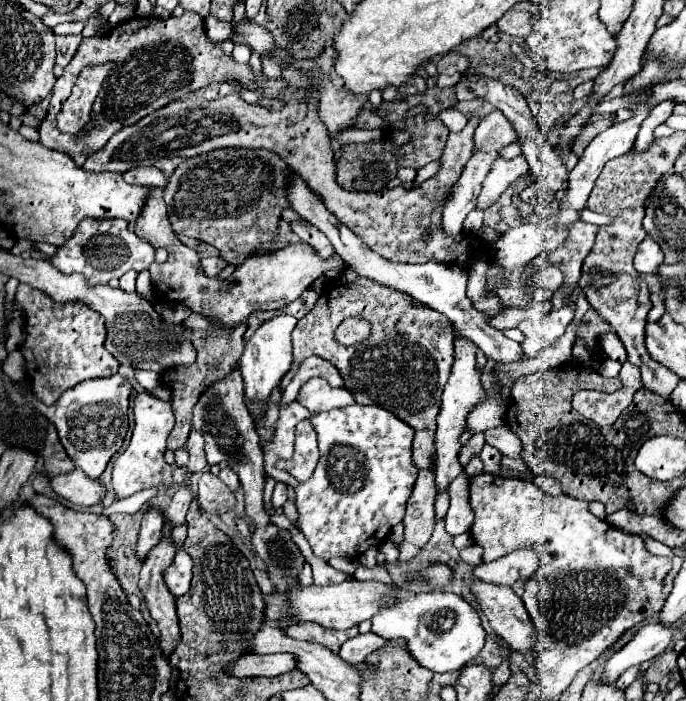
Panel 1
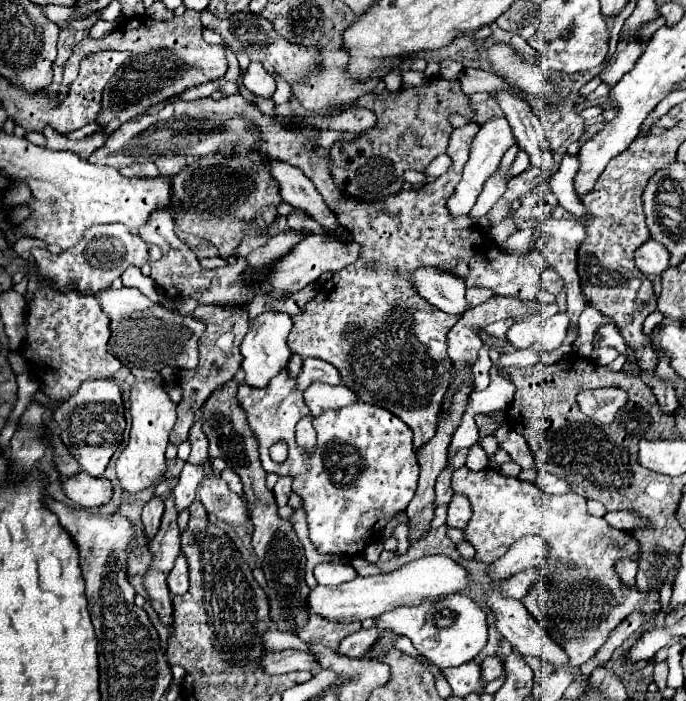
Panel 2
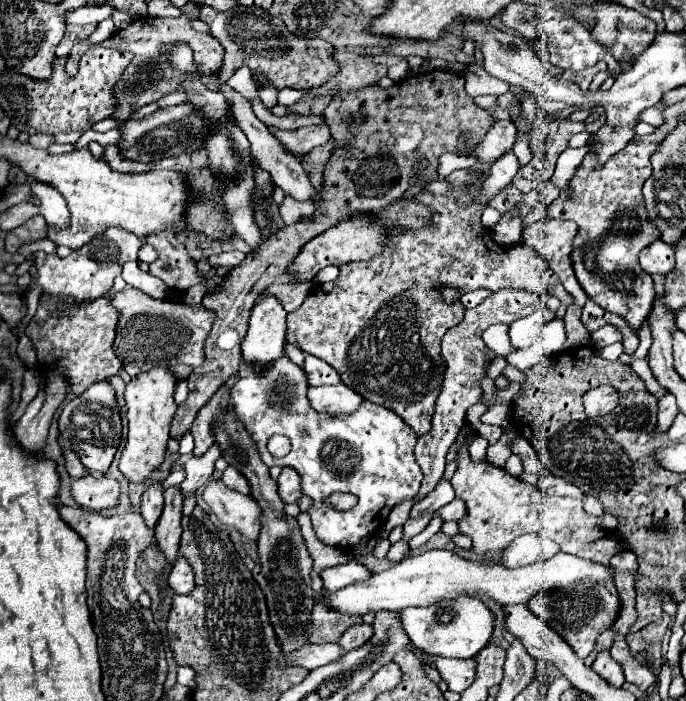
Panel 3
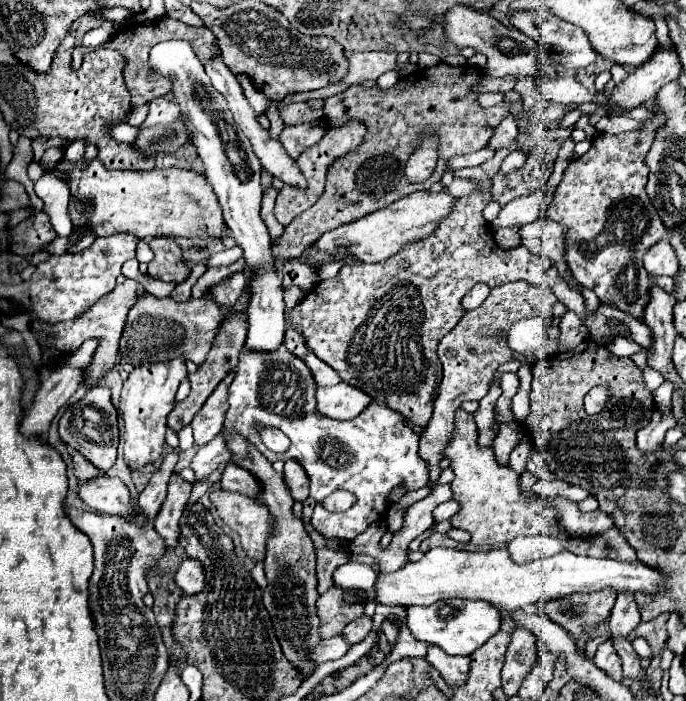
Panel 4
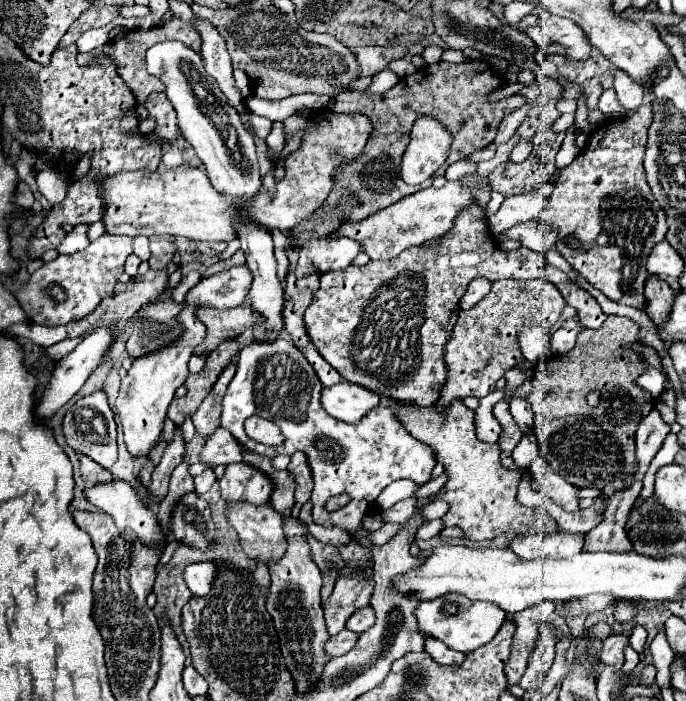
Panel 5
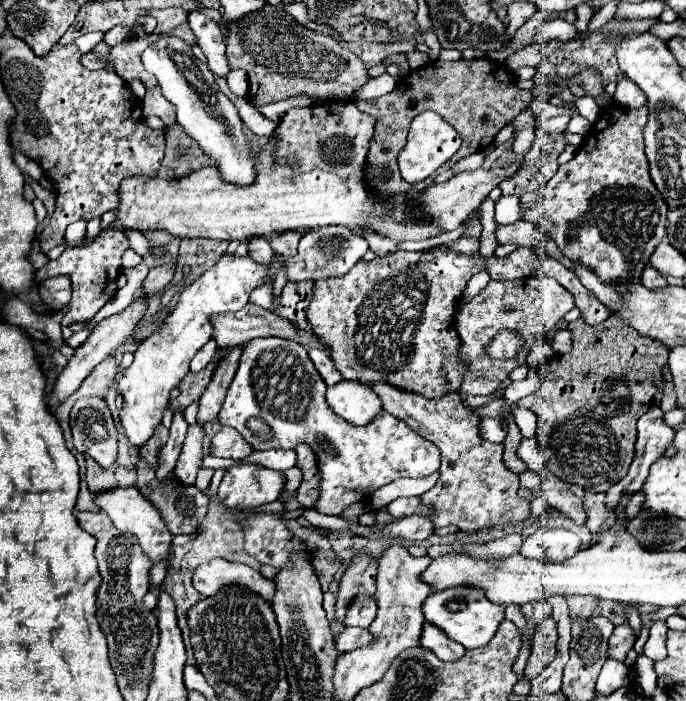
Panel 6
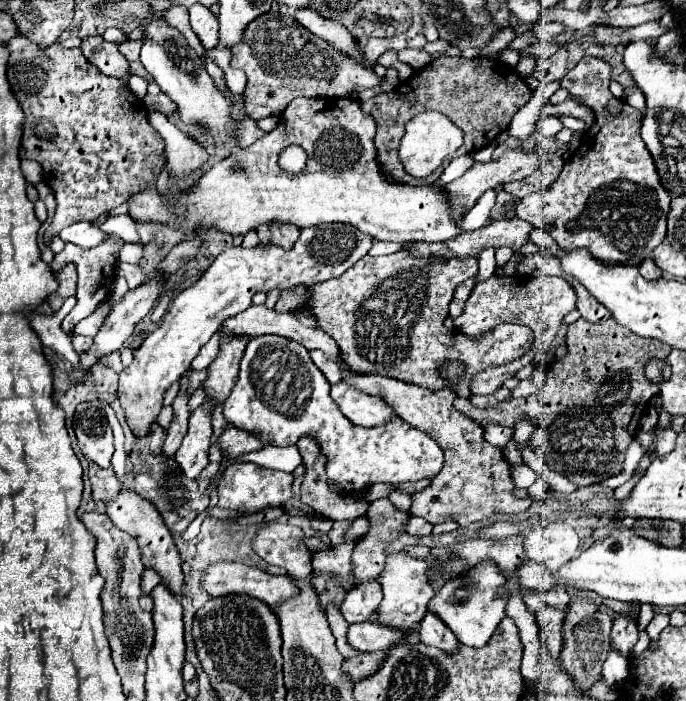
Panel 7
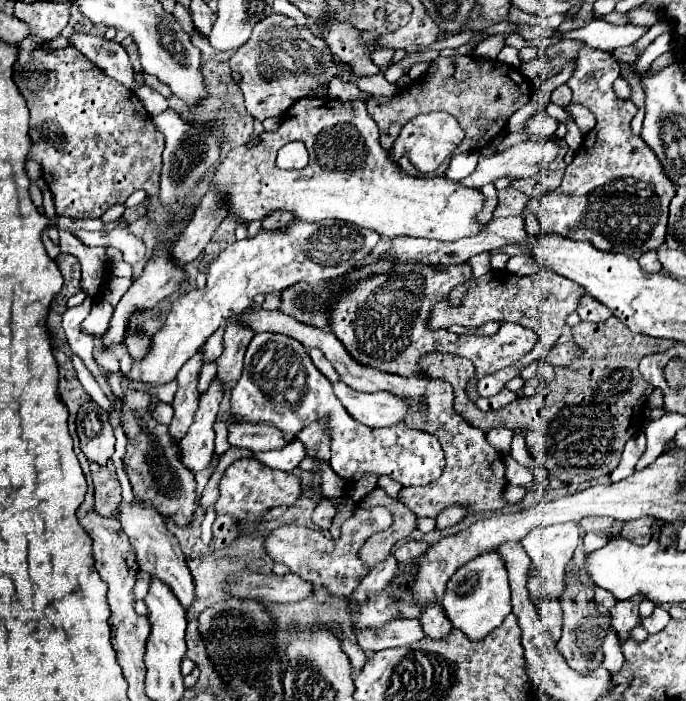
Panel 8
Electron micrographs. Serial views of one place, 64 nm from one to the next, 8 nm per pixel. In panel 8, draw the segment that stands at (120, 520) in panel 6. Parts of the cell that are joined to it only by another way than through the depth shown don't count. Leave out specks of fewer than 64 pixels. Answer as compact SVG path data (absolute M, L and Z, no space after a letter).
M136 500L132 504L120 502L120 508L116 512L116 518L118 518L122 530L128 534L132 546L136 548L140 570L150 572L152 576L158 574L158 578L176 594L176 598L180 600L180 604L184 608L190 608L192 606L192 600L194 600L194 582L192 582L190 570L186 566L184 554L180 550L180 544L178 544L176 536L166 528L164 518L152 506L140 502L140 500Z

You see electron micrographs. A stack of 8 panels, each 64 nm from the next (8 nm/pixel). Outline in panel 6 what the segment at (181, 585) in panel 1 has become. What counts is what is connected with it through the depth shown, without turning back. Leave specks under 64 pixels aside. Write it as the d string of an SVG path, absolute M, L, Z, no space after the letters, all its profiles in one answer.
M222 558L204 562L192 570L192 586L202 596L214 596L222 586L232 584L232 582L258 592L266 600L272 600L274 590L276 590L276 584L272 580L262 578L250 566L238 564L238 562L228 562Z

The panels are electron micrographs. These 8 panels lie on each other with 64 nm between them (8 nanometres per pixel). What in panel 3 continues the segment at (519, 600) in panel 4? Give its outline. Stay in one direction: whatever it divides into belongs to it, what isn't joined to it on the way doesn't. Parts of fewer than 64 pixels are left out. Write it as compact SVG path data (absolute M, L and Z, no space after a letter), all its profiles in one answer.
M428 550L416 558L404 558L400 564L392 566L386 572L372 574L366 582L350 584L342 590L330 592L322 590L316 594L316 600L322 600L326 608L332 608L340 614L358 614L364 616L366 612L380 612L380 610L402 610L408 606L430 606L440 600L452 600L456 596L490 596L498 604L526 604L532 596L540 590L554 590L558 586L572 586L578 580L592 580L602 582L614 576L614 570L602 564L594 564L590 560L570 556L558 552L550 560L522 566L522 568L504 568L500 562L484 564L484 562L470 562L462 560L458 554L448 550Z

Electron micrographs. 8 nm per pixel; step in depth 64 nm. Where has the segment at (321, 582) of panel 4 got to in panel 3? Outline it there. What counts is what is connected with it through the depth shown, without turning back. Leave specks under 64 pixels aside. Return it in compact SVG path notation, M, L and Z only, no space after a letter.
M304 510L304 512L300 512L298 516L296 516L296 520L298 520L298 524L300 524L300 532L302 532L302 536L304 536L304 542L308 544L308 552L312 554L312 558L314 558L314 564L312 564L311 571L311 587L314 592L322 592L322 580L320 580L320 572L324 570L324 568L330 568L330 566L338 566L340 562L348 562L348 560L352 560L352 552L348 552L348 550L342 550L342 548L328 548L328 546L324 546L318 538L316 538L316 534L312 532L312 524L310 524L310 516L308 516L308 512Z

